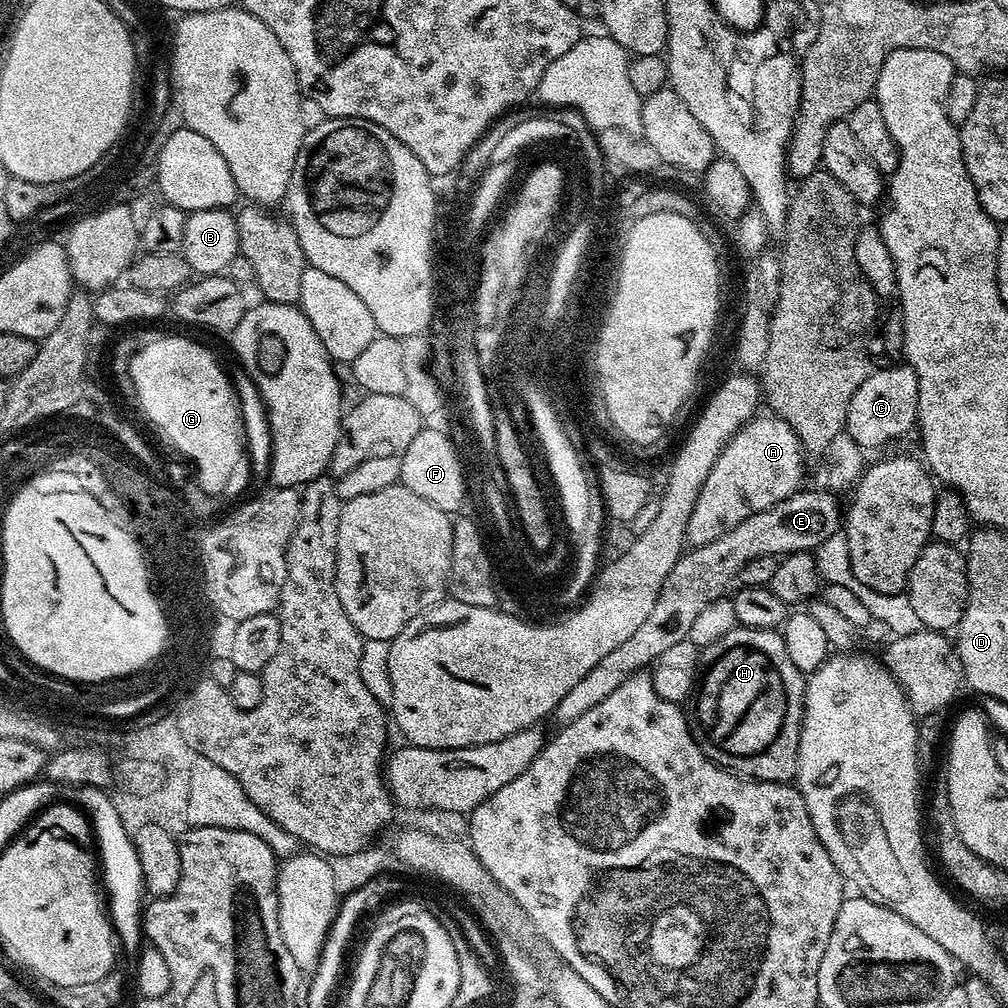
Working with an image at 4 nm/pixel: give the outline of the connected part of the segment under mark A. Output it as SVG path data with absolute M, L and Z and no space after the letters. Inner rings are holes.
M771 414L757 415L755 418L748 421L743 428L739 428L730 438L730 442L724 445L722 454L718 454L718 462L714 462L714 466L710 470L710 474L706 474L706 482L702 482L700 493L698 494L698 502L694 502L694 510L688 519L688 534L686 537L687 543L692 546L699 546L702 544L709 544L714 542L722 534L726 534L734 526L738 526L740 522L746 518L750 518L754 514L758 514L762 510L766 510L770 506L774 506L778 502L782 502L786 498L790 498L795 492L801 491L804 480L804 460L806 461L806 453L803 446L800 444L800 439L794 434L794 430L790 430L790 426L785 420L780 420L777 416Z

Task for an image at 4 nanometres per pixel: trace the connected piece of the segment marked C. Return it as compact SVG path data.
M896 362L892 368L880 368L869 371L866 382L858 386L854 398L850 398L848 423L846 430L854 442L858 442L865 450L880 448L899 436L917 427L918 421L918 378L907 363Z

